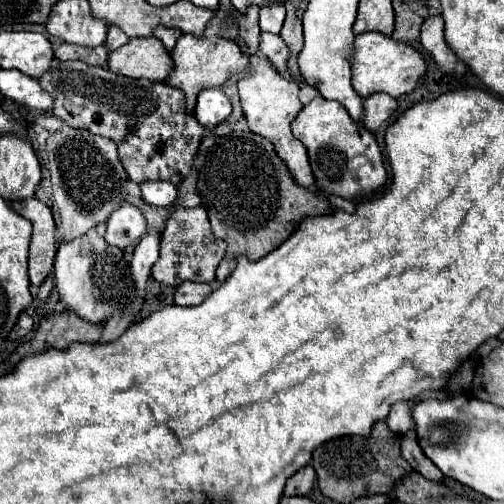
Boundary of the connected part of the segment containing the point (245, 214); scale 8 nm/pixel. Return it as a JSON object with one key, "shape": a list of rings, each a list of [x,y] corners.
{"shape":[[[253,132],[217,138],[199,172],[197,192],[209,214],[213,236],[227,242],[227,252],[217,268],[219,282],[225,282],[235,270],[237,256],[259,260],[281,246],[305,216],[331,212],[327,200],[315,196],[311,190],[295,186],[289,170],[277,158],[273,144]]]}

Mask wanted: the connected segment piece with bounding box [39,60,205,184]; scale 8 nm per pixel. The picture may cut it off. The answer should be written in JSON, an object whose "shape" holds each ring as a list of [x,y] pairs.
{"shape":[[[55,62],[51,70],[47,70],[39,78],[41,86],[55,98],[55,116],[65,120],[73,128],[87,128],[91,134],[101,134],[111,138],[117,144],[119,160],[133,182],[149,182],[149,180],[167,180],[179,184],[189,176],[193,168],[195,154],[199,150],[199,142],[203,138],[205,128],[197,122],[193,114],[187,114],[185,94],[167,86],[165,82],[149,82],[145,78],[127,78],[109,72],[107,68],[87,66],[85,62]]]}

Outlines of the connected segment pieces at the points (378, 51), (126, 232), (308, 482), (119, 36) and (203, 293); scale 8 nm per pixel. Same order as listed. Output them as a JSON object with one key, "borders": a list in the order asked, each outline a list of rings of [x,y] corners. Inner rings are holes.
{"borders":[[[[365,32],[355,36],[355,56],[353,56],[353,88],[359,96],[369,96],[373,92],[387,92],[397,98],[415,90],[419,78],[427,72],[427,64],[411,44],[393,40],[391,36],[379,32]]],[[[123,202],[107,220],[107,232],[105,240],[111,246],[117,248],[127,248],[135,240],[139,240],[147,230],[147,222],[137,206],[131,206]]],[[[305,466],[299,472],[295,472],[287,484],[285,484],[285,496],[307,496],[315,482],[315,470],[313,466]]],[[[109,26],[109,34],[107,34],[107,50],[117,50],[123,44],[127,44],[129,38],[117,28],[117,26]]],[[[183,282],[175,290],[175,304],[179,306],[197,306],[211,294],[209,284],[197,284],[197,282]]]]}

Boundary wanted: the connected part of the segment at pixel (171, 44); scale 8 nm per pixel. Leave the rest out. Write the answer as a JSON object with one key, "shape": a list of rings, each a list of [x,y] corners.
{"shape":[[[159,26],[159,28],[153,32],[153,36],[157,36],[169,52],[175,48],[175,42],[179,40],[181,34],[183,34],[183,32],[181,32],[179,28],[163,28],[163,26]]]}

